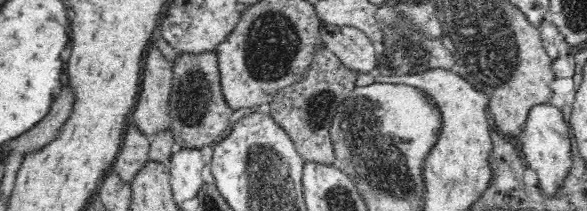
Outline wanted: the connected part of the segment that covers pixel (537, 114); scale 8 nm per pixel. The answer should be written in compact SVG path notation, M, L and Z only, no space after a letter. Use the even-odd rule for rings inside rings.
M549 101L539 103L527 111L524 126L518 144L526 165L538 175L536 191L555 194L562 187L563 179L571 167L571 139L564 113Z

